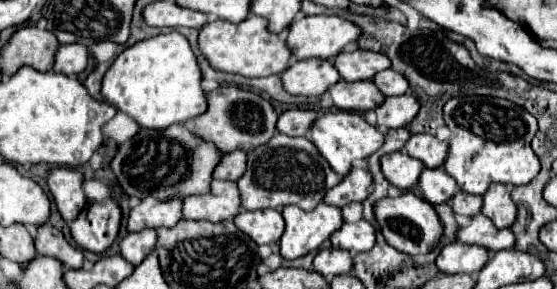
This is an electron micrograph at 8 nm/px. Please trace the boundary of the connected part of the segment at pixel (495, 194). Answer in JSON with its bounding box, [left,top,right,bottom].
[482,183,516,229]

